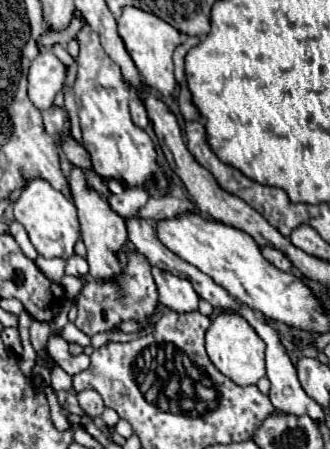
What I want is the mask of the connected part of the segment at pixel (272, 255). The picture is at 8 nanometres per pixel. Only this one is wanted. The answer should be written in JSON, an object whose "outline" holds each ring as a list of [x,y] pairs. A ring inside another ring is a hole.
{"outline":[[[266,245],[266,247],[262,247],[262,255],[266,257],[266,261],[270,261],[270,263],[272,263],[274,267],[278,267],[280,271],[290,271],[290,267],[292,267],[290,259],[288,259],[286,253],[280,251],[280,249],[274,249],[274,247]]]}

